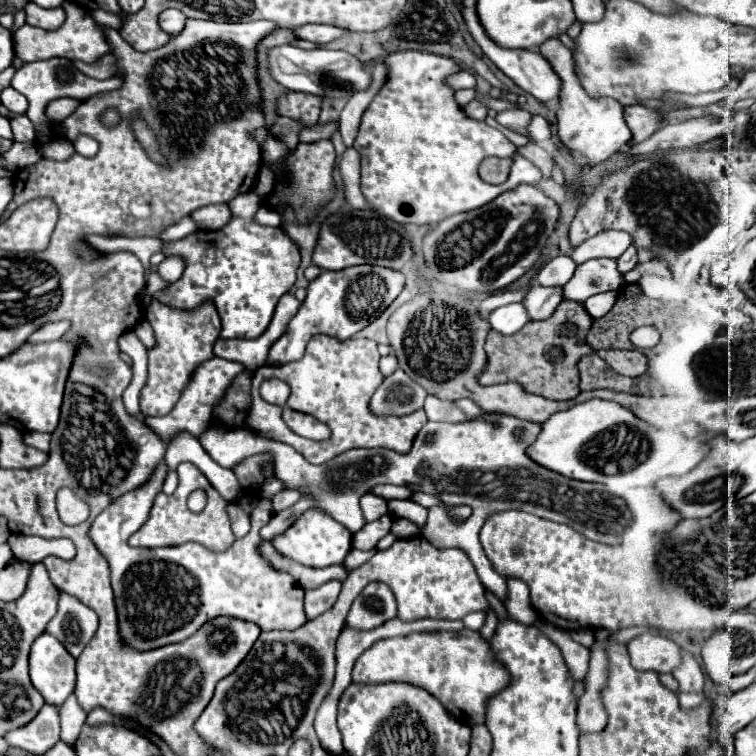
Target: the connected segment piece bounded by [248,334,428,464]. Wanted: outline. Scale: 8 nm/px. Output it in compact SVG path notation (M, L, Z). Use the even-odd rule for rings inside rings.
M316 334L308 342L302 360L284 364L282 368L274 368L274 366L258 368L252 376L254 406L250 410L248 426L258 434L262 432L266 436L272 436L272 440L284 440L284 444L294 446L312 464L322 464L324 460L328 462L334 456L352 448L390 448L396 452L408 452L416 434L420 432L420 428L424 428L428 420L424 410L418 410L408 416L374 416L370 412L368 400L384 380L380 374L380 355L377 348L378 344L374 340L366 340L366 338L348 338L344 342L334 336ZM268 378L290 382L292 392L286 404L298 412L312 414L314 418L322 420L332 432L330 438L316 442L292 432L282 420L282 408L264 402L264 398L260 396L258 388Z

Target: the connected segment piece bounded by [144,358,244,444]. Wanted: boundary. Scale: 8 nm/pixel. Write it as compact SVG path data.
M212 358L204 364L200 364L188 384L188 388L182 392L180 396L180 402L176 404L176 408L168 414L168 416L162 416L162 418L150 418L146 416L144 418L144 424L148 424L148 428L152 428L160 438L162 442L170 442L178 432L190 432L194 438L200 438L200 434L208 428L210 420L212 420L212 408L214 404L220 400L220 396L224 394L224 390L228 388L228 384L232 382L232 378L236 374L240 374L244 370L244 364L240 362L232 362L232 360L224 360L224 358Z

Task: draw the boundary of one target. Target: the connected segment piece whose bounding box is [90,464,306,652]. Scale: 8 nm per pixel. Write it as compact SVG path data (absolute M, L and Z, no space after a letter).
M160 464L148 484L114 500L90 528L90 538L108 560L112 572L112 590L122 642L138 652L154 650L186 640L198 632L202 624L218 616L248 620L266 632L300 628L306 622L304 588L298 584L294 586L292 576L274 570L258 552L259 531L272 516L270 500L262 498L258 502L258 508L250 514L250 531L226 552L210 552L196 542L154 550L132 548L128 544L130 535L139 530L148 518L154 496L162 490L164 476L166 466Z

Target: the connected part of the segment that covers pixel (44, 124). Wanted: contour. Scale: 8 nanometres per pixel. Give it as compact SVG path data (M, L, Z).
M50 58L50 60L38 60L38 62L26 62L22 64L22 68L14 74L12 78L12 88L16 88L18 92L22 92L30 106L28 106L28 112L26 116L32 120L34 128L36 128L36 138L40 144L46 144L50 140L48 132L50 132L50 123L45 115L46 104L50 100L56 100L56 98L62 98L62 96L70 96L70 98L76 98L76 100L86 100L98 92L106 92L106 90L115 90L122 85L122 78L113 76L107 80L96 80L96 78L90 78L86 74L82 74L74 62L66 60L66 58Z

